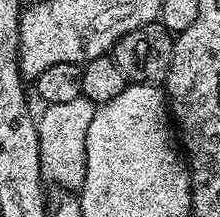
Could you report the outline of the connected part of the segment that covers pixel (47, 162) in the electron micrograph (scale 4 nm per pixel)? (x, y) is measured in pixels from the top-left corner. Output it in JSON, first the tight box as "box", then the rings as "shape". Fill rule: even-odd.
{"box":[37,95,97,191],"shape":[[[84,95],[69,103],[47,105],[44,112],[37,117],[39,134],[39,164],[41,177],[47,183],[54,183],[59,189],[77,191],[84,185],[86,174],[86,134],[90,130],[90,120],[96,115],[97,105]]]}

